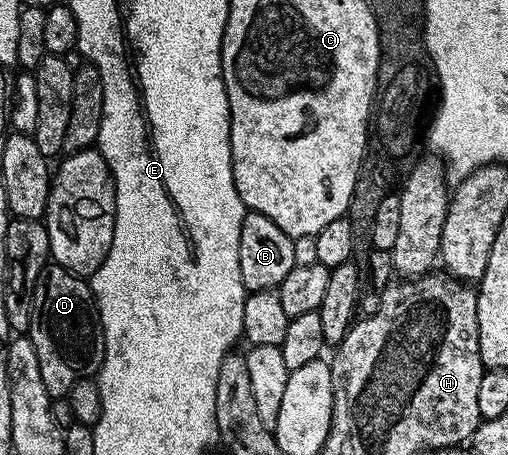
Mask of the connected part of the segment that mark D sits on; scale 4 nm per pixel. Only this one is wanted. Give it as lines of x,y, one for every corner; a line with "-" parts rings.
52,262
38,274
38,282
32,295
32,326
30,329
34,354
38,354
38,367
42,370
42,382
53,398
67,397
74,382
95,377
104,361
104,331
100,328
100,313
92,297
92,285
85,277
76,276
61,264

